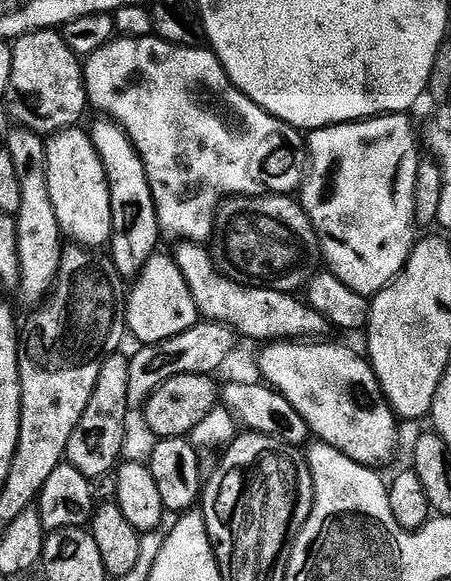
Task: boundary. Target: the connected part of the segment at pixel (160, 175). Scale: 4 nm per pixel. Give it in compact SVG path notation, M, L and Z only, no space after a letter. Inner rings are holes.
M116 37L86 56L85 78L90 106L114 120L137 149L149 177L159 229L166 238L168 235L179 239L175 241L206 244L206 239L215 231L215 210L226 195L287 197L302 188L309 174L309 147L300 128L282 123L276 115L257 106L231 82L221 61L210 49L178 47L158 37Z

